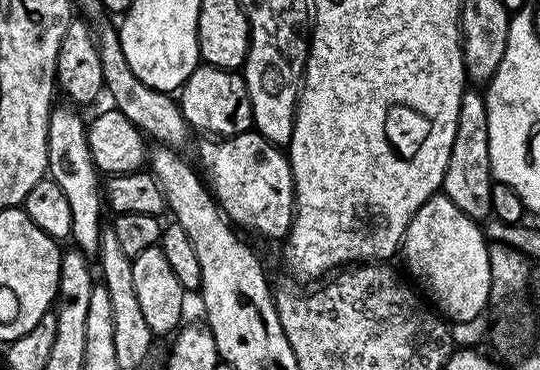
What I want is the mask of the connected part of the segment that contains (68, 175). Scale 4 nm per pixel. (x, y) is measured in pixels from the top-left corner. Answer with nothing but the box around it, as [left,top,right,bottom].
[48,107,102,258]

